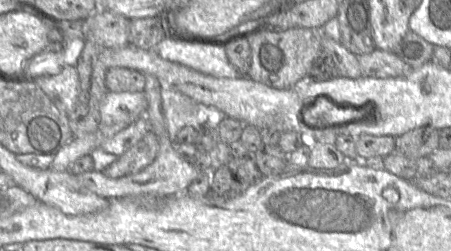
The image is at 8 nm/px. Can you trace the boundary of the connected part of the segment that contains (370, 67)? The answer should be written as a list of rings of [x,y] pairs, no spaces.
[[[375,48],[369,54],[356,56],[359,62],[362,76],[372,78],[397,78],[408,76],[412,67],[404,62],[394,52],[387,52]]]

